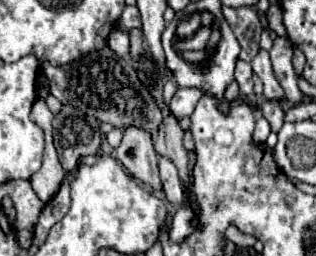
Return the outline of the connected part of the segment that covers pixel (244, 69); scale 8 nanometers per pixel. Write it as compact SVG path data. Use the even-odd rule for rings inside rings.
M242 60L236 62L236 82L240 86L240 94L242 96L252 94L252 86L254 84L252 84L252 68L250 68L248 62L242 62Z

